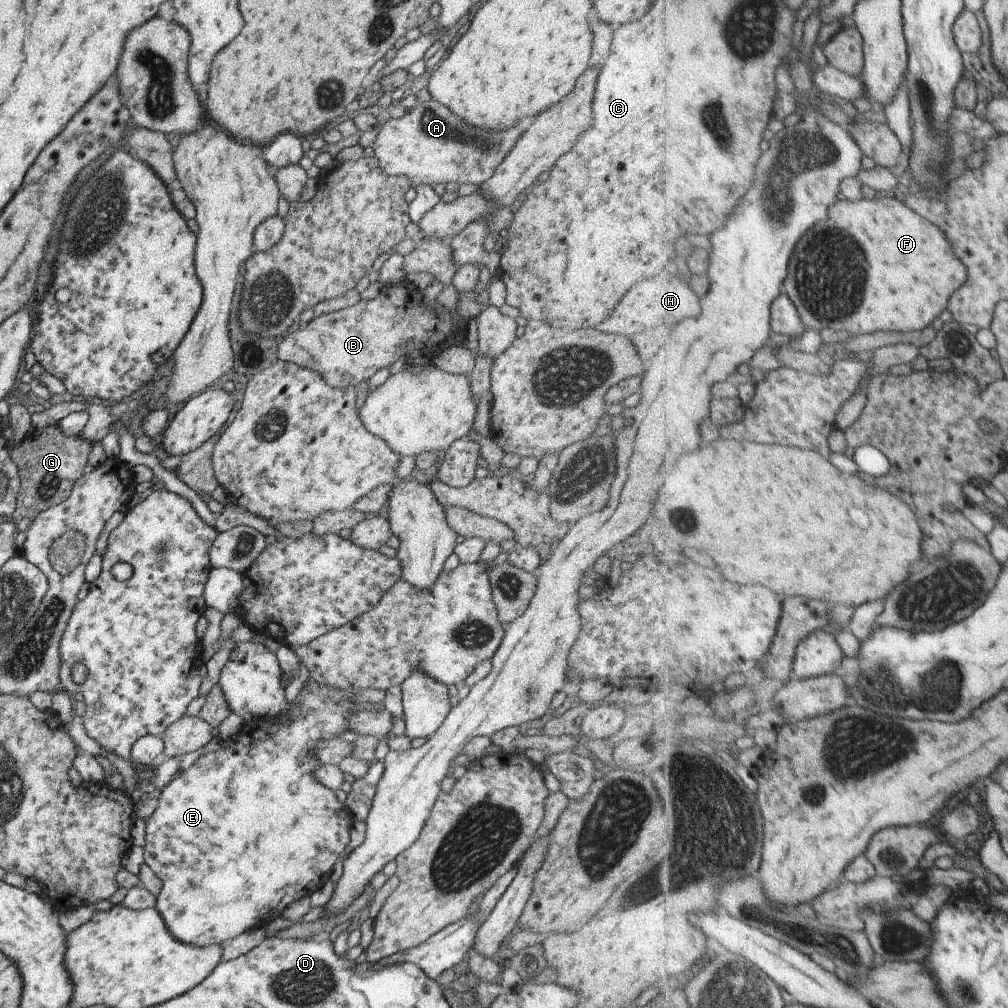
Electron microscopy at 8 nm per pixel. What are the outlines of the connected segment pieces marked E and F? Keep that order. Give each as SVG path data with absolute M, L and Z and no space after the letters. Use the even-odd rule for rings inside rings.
M307 678L298 690L295 699L285 702L285 709L281 708L270 719L263 717L261 721L249 724L249 729L243 728L231 739L221 741L219 750L199 756L189 768L179 771L174 779L169 780L161 788L157 798L157 808L145 821L145 844L142 847L142 856L145 866L161 882L161 889L156 897L154 908L161 916L167 931L178 942L191 944L191 946L210 946L229 942L249 928L263 926L271 920L277 919L289 904L309 895L323 882L328 881L333 864L343 854L343 850L349 842L349 831L352 828L353 818L344 804L337 800L334 792L317 782L313 776L313 770L321 764L315 758L315 746L317 746L317 742L339 739L339 734L349 730L349 718L356 713L354 706L357 703L351 701L351 697L356 691L358 690L355 688L351 688L351 690L349 688L331 688L331 686L317 684Z
M878 195L872 200L859 200L853 202L844 198L840 198L829 210L829 220L817 224L813 230L809 230L809 234L805 234L805 238L801 238L801 242L797 244L797 250L793 254L793 262L789 264L789 278L784 284L783 291L793 300L796 304L797 310L800 311L801 320L805 324L805 328L810 335L810 329L817 330L817 333L823 328L834 330L836 333L843 333L848 338L865 336L873 334L873 332L894 331L894 332L924 332L928 329L935 318L941 316L943 310L948 309L949 300L953 294L957 293L968 281L968 268L955 256L953 245L949 242L949 238L945 236L945 232L941 228L933 225L927 218L923 218L921 214L911 210L901 200L897 198L881 198Z

